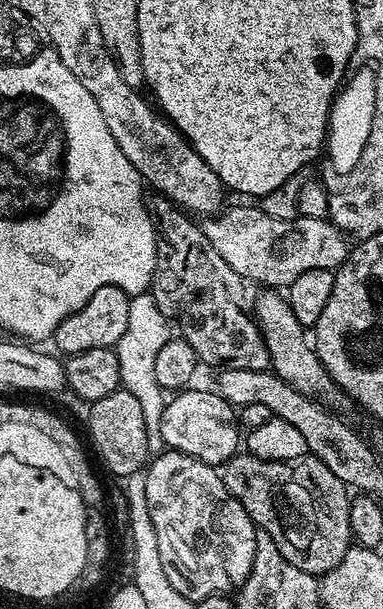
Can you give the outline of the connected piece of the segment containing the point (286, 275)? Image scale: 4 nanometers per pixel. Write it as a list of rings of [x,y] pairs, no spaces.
[[[235,206],[228,214],[207,216],[201,225],[209,244],[217,248],[217,256],[244,280],[264,282],[267,288],[286,288],[301,272],[313,268],[338,270],[349,257],[348,235],[338,230],[326,217],[304,218],[294,222],[277,220],[261,208]]]

